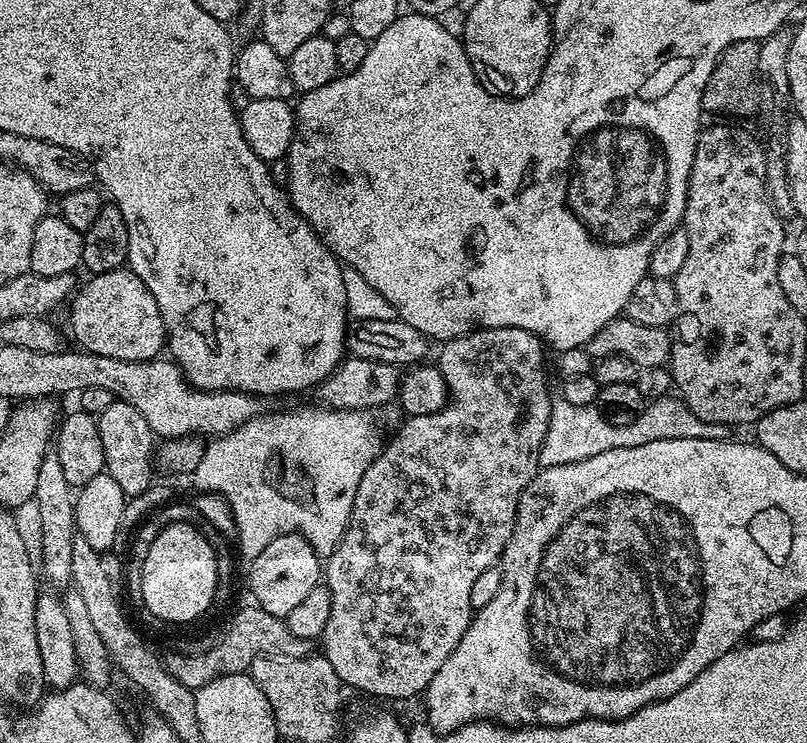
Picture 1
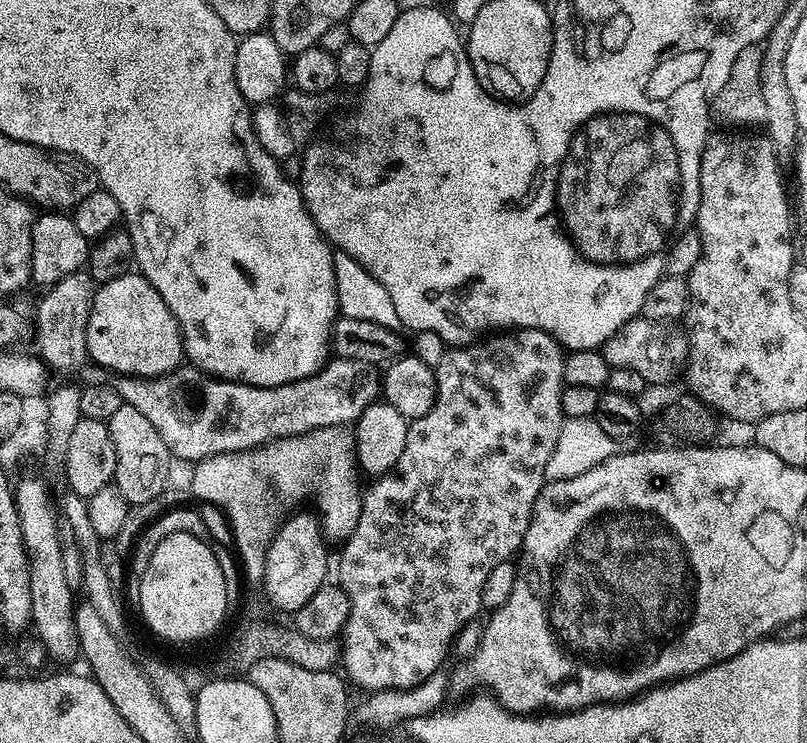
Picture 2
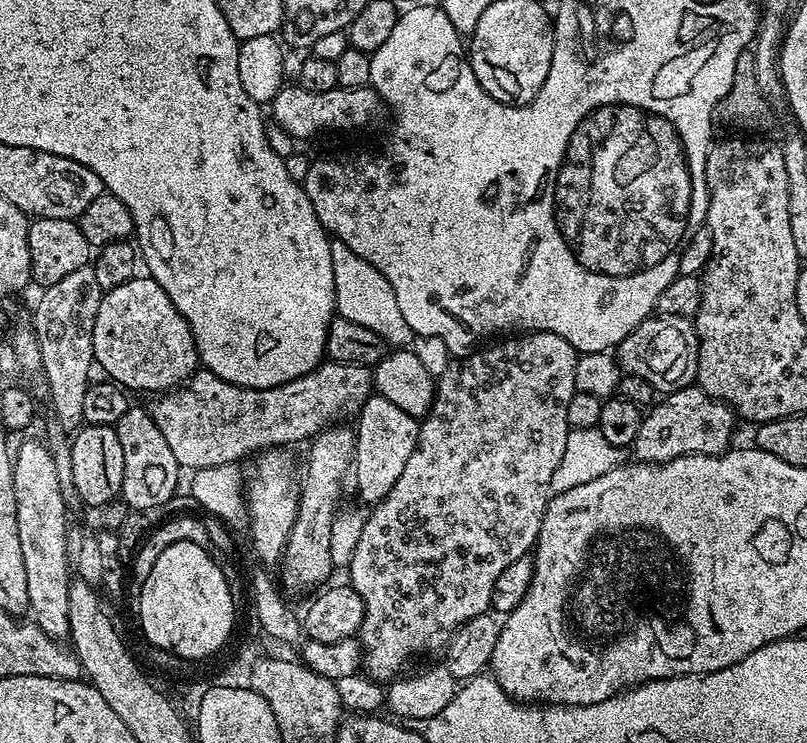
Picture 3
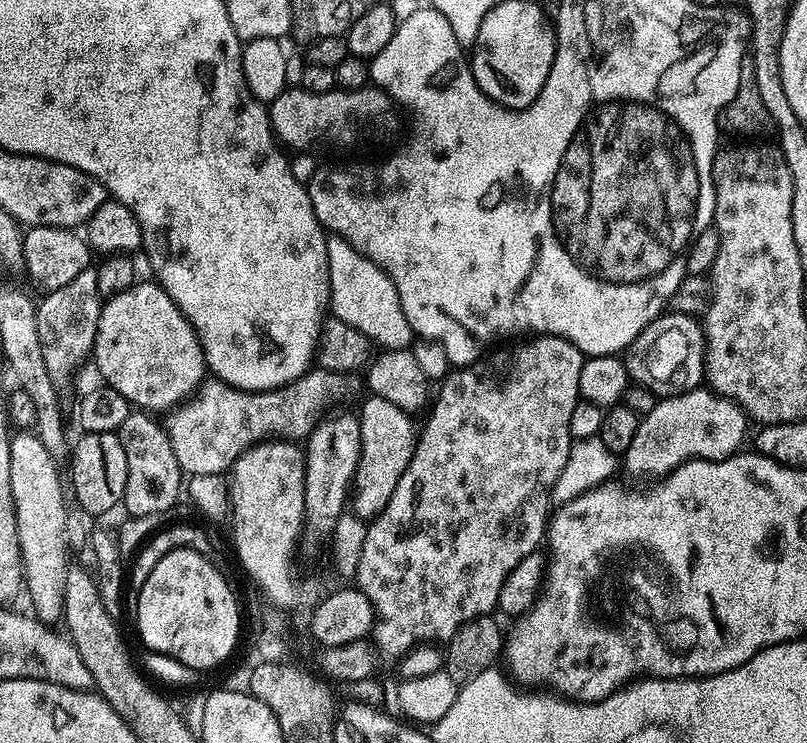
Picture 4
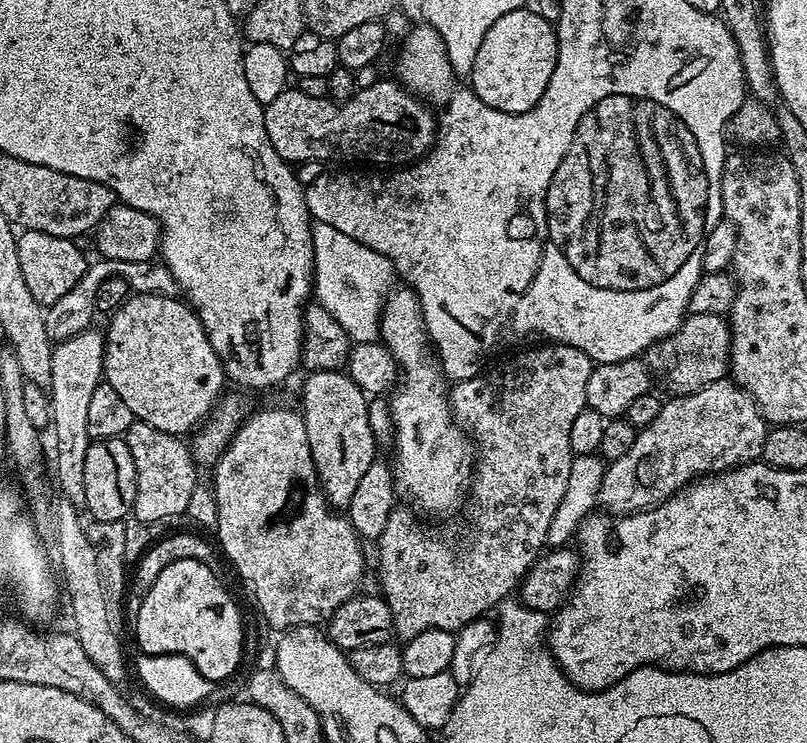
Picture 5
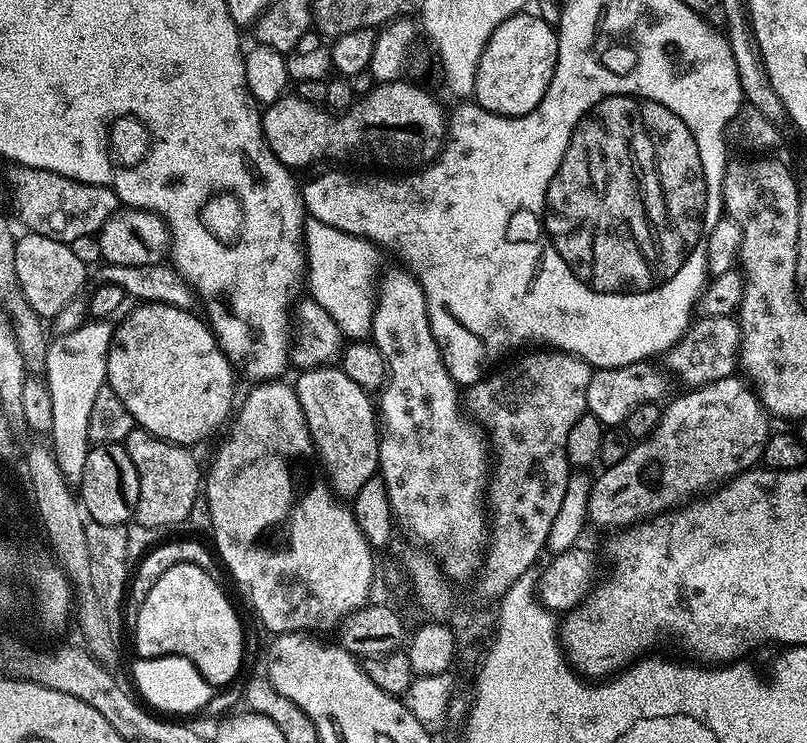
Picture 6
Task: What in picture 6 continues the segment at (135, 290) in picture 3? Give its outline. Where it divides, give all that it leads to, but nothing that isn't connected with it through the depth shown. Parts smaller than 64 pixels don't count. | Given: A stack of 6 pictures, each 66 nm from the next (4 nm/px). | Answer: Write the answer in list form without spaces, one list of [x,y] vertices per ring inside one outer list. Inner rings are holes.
[[[147,302],[136,307],[140,308],[134,309],[122,324],[115,327],[108,356],[107,387],[122,398],[126,410],[130,410],[133,421],[139,427],[172,444],[197,446],[229,423],[238,400],[237,373],[220,348],[211,327],[205,321],[203,324],[195,311]]]

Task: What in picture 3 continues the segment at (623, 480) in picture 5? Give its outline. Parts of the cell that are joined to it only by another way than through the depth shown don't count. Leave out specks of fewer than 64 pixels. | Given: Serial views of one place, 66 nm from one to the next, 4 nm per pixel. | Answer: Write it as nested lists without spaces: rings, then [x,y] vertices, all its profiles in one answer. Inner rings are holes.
[[[699,386],[680,388],[677,392],[667,393],[664,400],[651,413],[645,415],[630,449],[637,461],[645,464],[665,464],[679,456],[706,454],[719,456],[729,451],[732,440],[732,420],[734,413],[721,400],[708,396]]]

